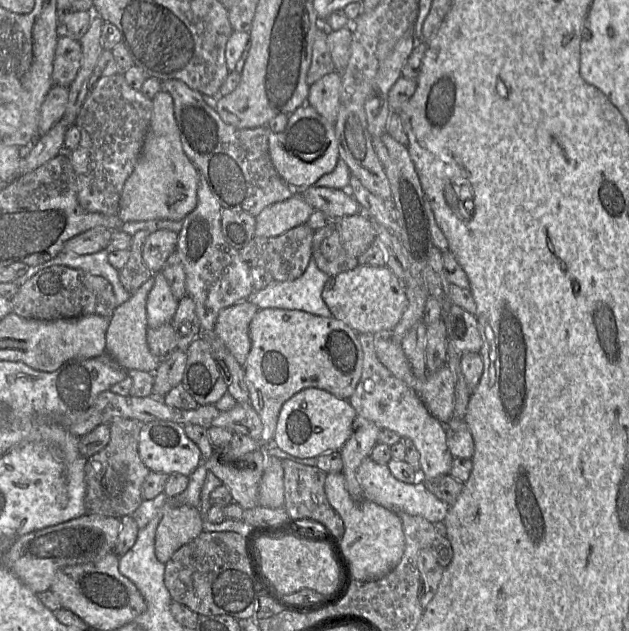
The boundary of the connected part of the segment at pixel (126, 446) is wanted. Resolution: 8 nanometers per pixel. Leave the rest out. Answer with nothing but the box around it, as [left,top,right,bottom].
[85,418,150,518]

